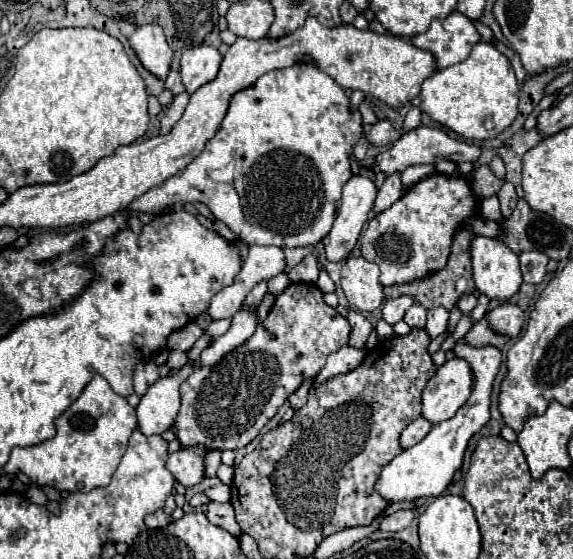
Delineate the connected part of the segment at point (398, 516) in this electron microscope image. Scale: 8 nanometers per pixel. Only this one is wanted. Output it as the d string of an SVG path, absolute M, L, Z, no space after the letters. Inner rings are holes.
M396 511L380 521L380 531L400 531L410 525L416 511Z

